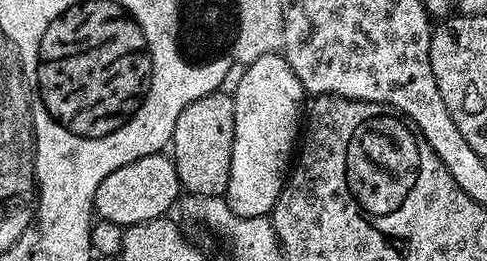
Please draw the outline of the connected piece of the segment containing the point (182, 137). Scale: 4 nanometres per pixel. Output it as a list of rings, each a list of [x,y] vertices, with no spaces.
[[[203,92],[195,101],[188,103],[184,111],[180,111],[172,138],[172,160],[178,184],[187,194],[211,199],[221,198],[225,194],[232,167],[235,131],[234,98],[228,94]]]

